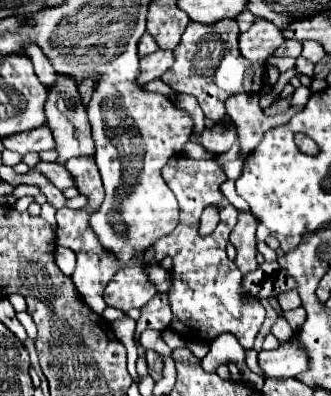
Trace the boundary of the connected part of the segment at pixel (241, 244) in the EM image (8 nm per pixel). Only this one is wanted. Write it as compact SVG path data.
M240 210L238 224L230 233L230 242L237 252L234 261L244 275L256 270L259 266L256 260L256 228L258 228L258 220L250 212Z

